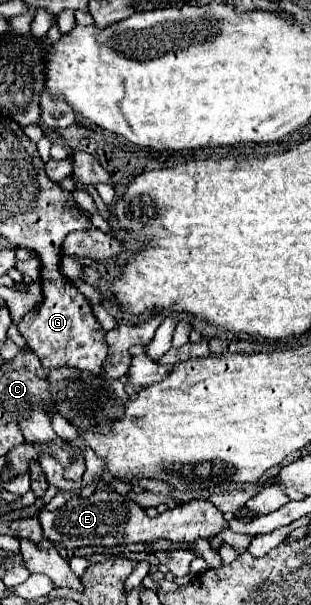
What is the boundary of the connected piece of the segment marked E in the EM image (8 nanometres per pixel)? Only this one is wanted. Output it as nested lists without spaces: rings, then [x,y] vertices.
[[[98,490],[90,498],[70,498],[64,506],[56,510],[40,510],[38,522],[42,526],[44,538],[54,546],[74,550],[84,546],[118,546],[130,542],[154,542],[160,538],[172,540],[176,544],[194,544],[198,538],[212,538],[222,530],[228,530],[228,522],[224,514],[208,500],[194,500],[188,504],[180,504],[180,508],[172,508],[156,518],[150,518],[136,502],[112,492]]]

